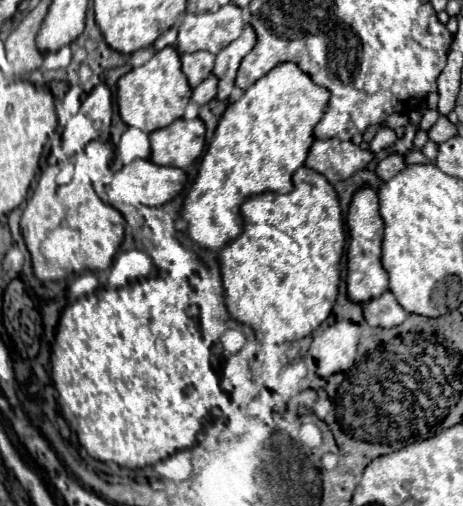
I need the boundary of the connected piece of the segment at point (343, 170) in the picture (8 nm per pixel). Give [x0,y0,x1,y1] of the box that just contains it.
[304,138,374,184]

